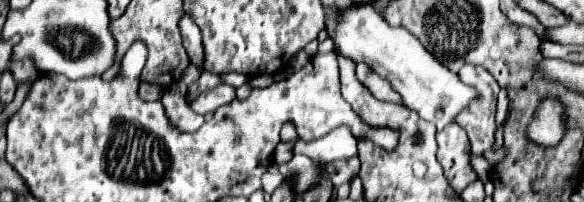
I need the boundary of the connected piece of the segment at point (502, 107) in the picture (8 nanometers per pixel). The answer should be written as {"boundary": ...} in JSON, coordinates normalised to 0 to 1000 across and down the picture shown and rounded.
{"boundary":[[[858,441],[858,450],[853,465],[851,520],[849,520],[851,639],[856,629],[856,619],[861,609],[861,599],[866,584],[870,550],[870,515],[872,495],[868,475],[868,450],[865,450],[865,441]]]}

